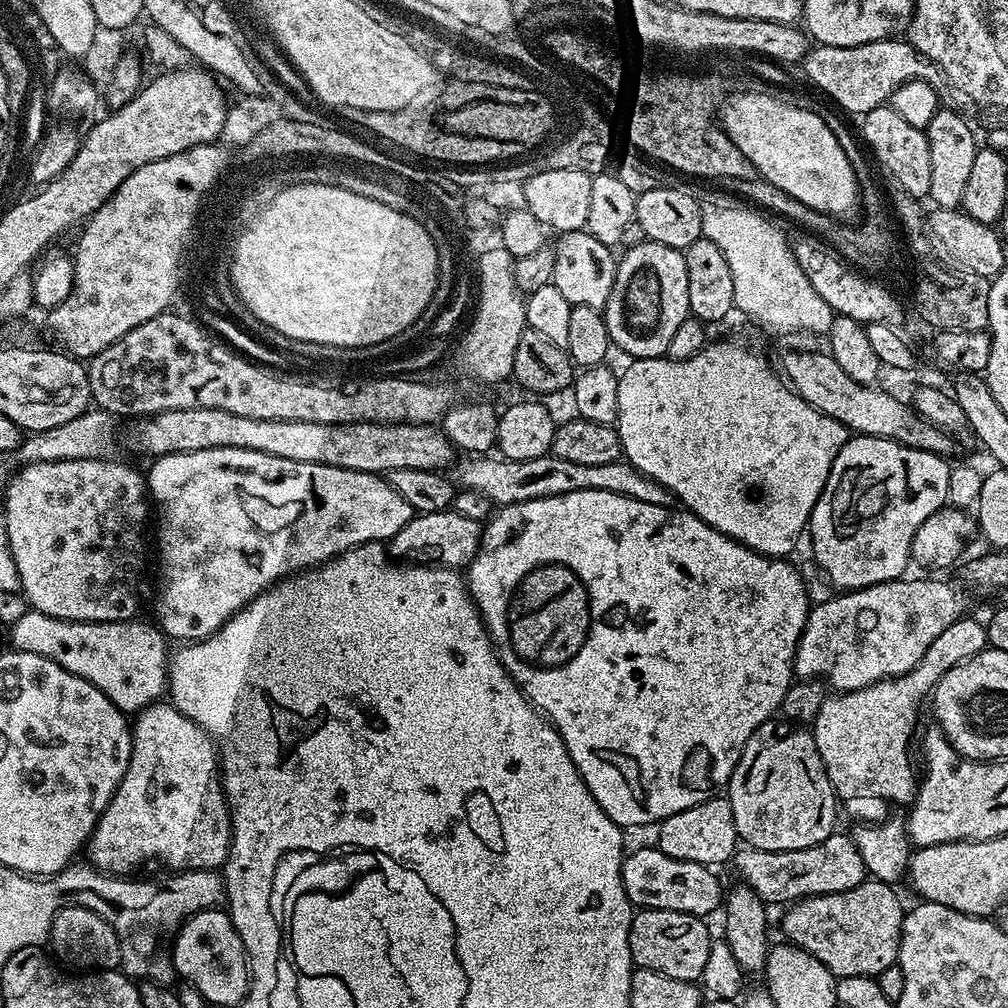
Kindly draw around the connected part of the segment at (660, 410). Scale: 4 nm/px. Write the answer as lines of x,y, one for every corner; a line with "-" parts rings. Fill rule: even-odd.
720,340
717,344
709,342
705,344
701,352
685,360
670,360
667,355
663,355
645,360
633,359
629,364
632,365
625,372
619,373
618,414
614,425
616,433
620,436
620,451
623,459
644,476
649,476
651,480
661,484
667,492
672,493
677,501
681,500
684,503
681,505
687,511
702,518
702,522
706,522
714,530
726,534
731,540
737,540
739,544
745,544
747,548
752,548
763,556
787,557
789,555
787,552
795,546
800,531
803,528
805,531
809,527
814,506
818,502
828,481
830,470
834,466
834,458
849,438
849,429
834,418
822,414
814,406
810,406
804,401
797,392
793,392
791,387
777,375
774,368
774,373
772,373
766,357
759,356
758,353
751,352
750,349
743,348
742,345
735,344
732,340

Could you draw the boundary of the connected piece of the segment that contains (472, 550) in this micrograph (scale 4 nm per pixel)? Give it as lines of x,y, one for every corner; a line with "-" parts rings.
451,510
422,512
413,515
412,520
406,522
406,526
398,530
398,534
394,534
390,542
390,552
393,557
403,558
408,562
460,570
476,557
476,551
480,549
481,531
481,521
462,518
462,514

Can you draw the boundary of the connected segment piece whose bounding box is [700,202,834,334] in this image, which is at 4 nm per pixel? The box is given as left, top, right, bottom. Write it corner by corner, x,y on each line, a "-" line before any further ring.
707,202
701,203
700,206
703,239
714,242
714,246
722,250
726,263
730,265
730,275
734,278
735,311
745,312
750,319
757,320
768,328
777,328
780,332
827,333
829,326
832,325
834,315
832,308
826,306
826,302
818,298
814,286
810,286
810,278
806,278
802,266
798,266
790,240
787,240
764,217
767,215
763,211
752,208
743,208
740,204
707,204

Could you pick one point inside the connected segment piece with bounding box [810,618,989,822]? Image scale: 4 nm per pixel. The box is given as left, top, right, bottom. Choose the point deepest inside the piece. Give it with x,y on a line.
862,736

